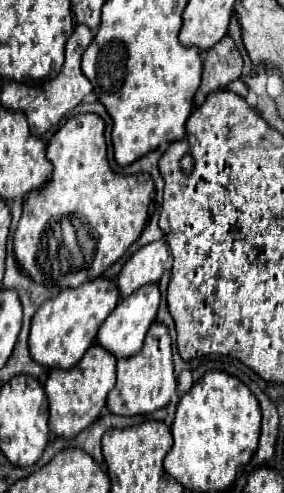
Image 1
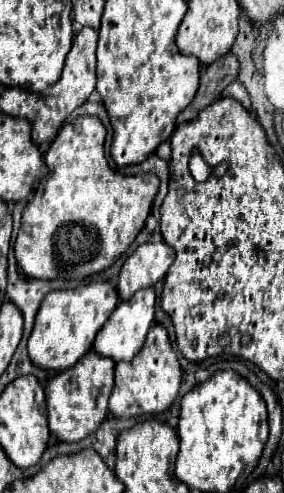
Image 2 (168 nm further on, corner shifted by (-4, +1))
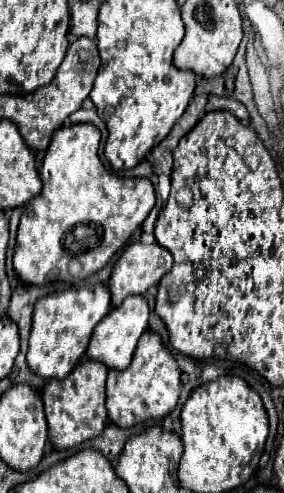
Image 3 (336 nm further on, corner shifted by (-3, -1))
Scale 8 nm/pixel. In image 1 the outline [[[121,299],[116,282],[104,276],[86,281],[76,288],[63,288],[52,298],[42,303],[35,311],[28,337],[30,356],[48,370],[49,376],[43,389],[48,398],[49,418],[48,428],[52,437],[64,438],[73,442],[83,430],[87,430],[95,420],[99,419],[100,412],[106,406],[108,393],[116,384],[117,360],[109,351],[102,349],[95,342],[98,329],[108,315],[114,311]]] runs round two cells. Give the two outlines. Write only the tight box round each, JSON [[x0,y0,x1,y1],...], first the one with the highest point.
[[28,276,121,370],[43,343,117,442]]

